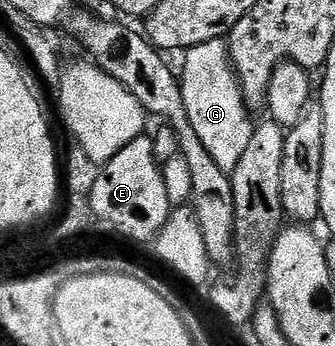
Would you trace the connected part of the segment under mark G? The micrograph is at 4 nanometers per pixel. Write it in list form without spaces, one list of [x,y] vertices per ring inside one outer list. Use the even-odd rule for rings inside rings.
[[[224,39],[209,40],[185,50],[183,57],[179,81],[189,122],[216,165],[231,173],[248,146],[255,124],[246,107],[245,90],[230,62],[229,46]]]

